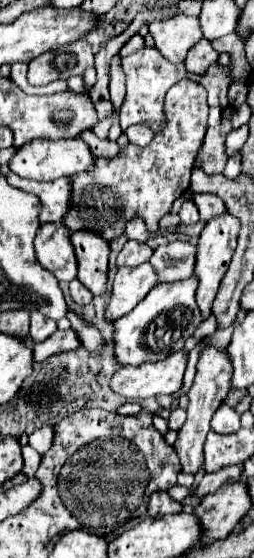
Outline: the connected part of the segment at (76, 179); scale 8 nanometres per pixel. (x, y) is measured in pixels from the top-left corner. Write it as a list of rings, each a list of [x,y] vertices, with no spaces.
[[[189,79],[179,81],[165,95],[165,127],[153,137],[147,147],[125,145],[117,157],[95,157],[91,171],[69,177],[71,179],[71,205],[63,217],[63,225],[73,231],[93,231],[107,243],[113,243],[125,235],[127,221],[141,217],[147,231],[153,235],[159,229],[163,215],[171,211],[171,205],[189,189],[189,177],[197,151],[207,131],[207,95],[199,83]]]

